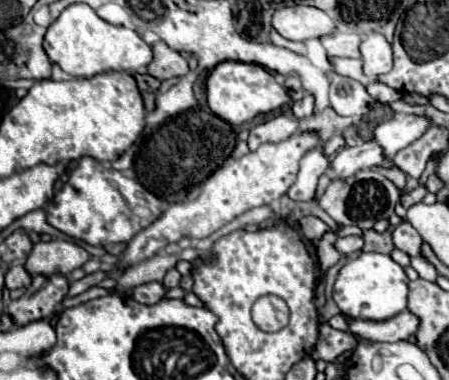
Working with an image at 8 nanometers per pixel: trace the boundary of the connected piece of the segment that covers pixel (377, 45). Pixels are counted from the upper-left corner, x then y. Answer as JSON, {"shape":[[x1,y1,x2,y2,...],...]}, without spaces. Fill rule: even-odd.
{"shape":[[374,31,366,35,362,47,364,75,386,75,392,69,392,47,382,33]]}

